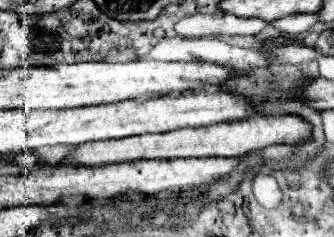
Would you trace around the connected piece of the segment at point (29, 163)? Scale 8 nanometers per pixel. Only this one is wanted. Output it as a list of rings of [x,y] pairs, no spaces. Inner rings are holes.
[[[24,151],[24,153],[18,153],[18,155],[16,155],[16,161],[18,161],[18,165],[20,165],[22,173],[28,173],[28,169],[36,167],[36,165],[38,165],[38,161],[42,161],[42,159],[40,159],[40,157],[36,157],[32,151]]]

